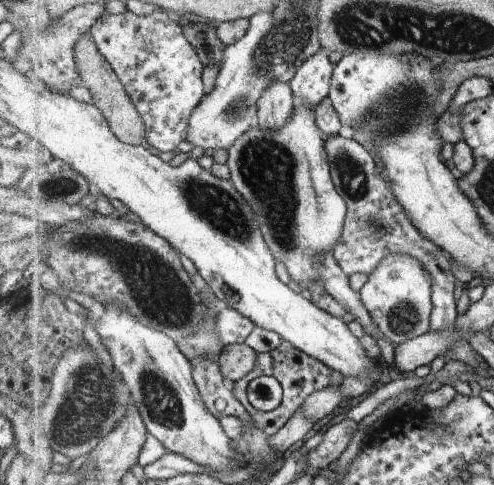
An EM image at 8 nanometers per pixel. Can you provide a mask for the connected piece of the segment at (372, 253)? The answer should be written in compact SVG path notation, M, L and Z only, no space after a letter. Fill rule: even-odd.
M340 135L326 137L326 151L331 165L332 176L338 191L346 199L348 215L346 226L343 227L342 239L333 250L334 257L347 276L357 272L373 274L389 255L405 255L419 259L432 276L432 310L431 331L445 331L446 334L455 330L455 318L459 314L455 300L455 286L459 280L452 271L451 258L439 245L427 238L415 226L407 214L406 208L398 201L390 184L387 184L383 171L377 173L373 154L350 138Z

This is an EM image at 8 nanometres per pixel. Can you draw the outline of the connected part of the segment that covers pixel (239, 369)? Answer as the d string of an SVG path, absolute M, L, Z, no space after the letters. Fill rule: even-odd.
M246 342L233 343L223 347L218 362L224 378L234 384L256 369L258 352Z

